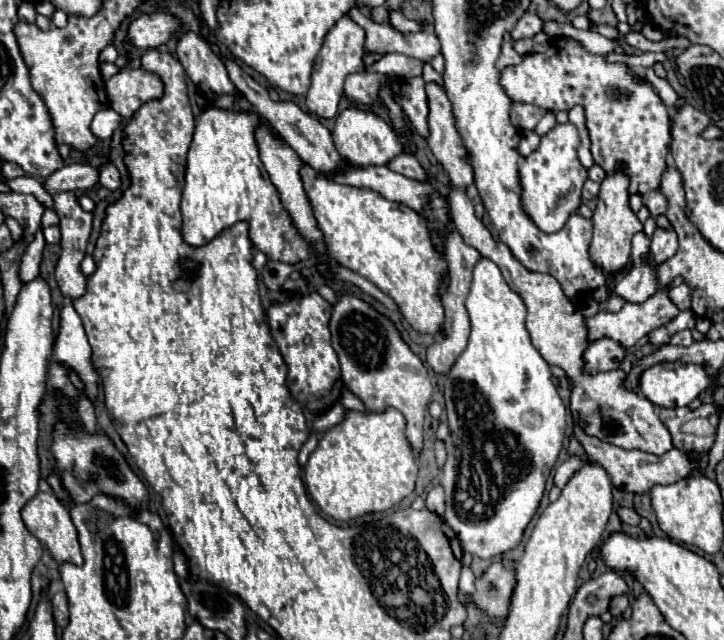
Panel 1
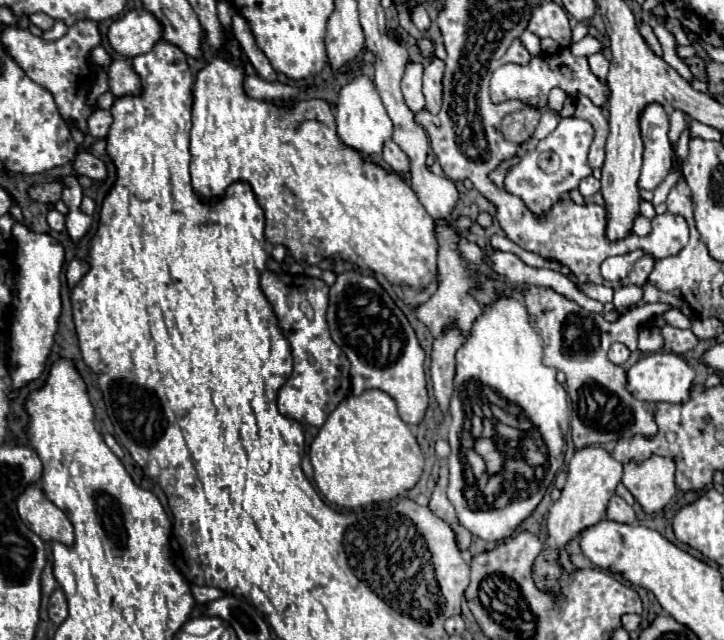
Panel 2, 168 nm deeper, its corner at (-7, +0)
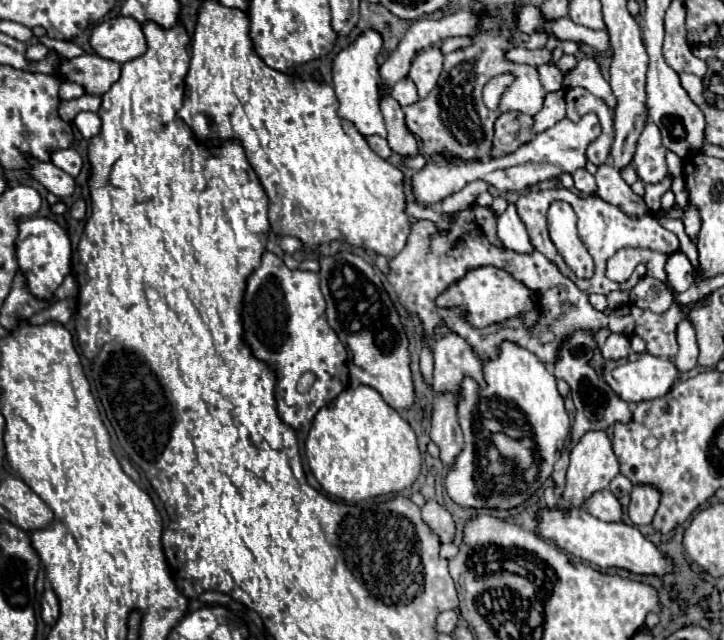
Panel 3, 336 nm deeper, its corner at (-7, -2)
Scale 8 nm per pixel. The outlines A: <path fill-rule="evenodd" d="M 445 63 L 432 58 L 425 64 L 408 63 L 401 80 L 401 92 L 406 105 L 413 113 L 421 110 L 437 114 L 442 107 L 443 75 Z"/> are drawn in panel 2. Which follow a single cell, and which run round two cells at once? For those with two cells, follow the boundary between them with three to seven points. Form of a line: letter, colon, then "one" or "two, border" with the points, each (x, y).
A: two, border (424, 64), (421, 91), (426, 108)

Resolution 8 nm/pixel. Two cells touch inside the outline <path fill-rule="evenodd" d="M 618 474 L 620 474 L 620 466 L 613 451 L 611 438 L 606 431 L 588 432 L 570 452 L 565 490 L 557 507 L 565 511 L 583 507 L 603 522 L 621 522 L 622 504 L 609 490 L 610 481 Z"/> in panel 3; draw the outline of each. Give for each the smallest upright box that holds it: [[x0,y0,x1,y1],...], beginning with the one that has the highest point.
[[557,431,620,511],[583,489,622,522]]

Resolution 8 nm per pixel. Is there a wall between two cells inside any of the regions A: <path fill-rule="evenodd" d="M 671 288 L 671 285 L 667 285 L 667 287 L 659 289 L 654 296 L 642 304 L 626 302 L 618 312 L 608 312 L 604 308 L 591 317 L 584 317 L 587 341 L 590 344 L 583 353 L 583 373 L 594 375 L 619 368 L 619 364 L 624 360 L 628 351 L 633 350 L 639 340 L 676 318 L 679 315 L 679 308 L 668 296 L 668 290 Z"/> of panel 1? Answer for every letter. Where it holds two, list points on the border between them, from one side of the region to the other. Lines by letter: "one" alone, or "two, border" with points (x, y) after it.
A: two, border (590, 343), (601, 337), (608, 337), (617, 341), (628, 350)

